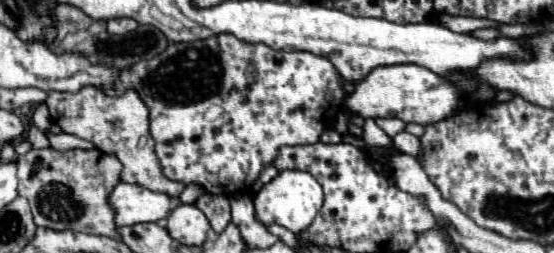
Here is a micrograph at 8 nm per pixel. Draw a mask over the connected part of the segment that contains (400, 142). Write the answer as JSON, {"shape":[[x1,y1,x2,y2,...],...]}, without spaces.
{"shape":[[408,132,396,134,394,144,396,144,396,148,400,148,402,152,406,152,410,156,418,156,418,152,420,152,420,140]]}

